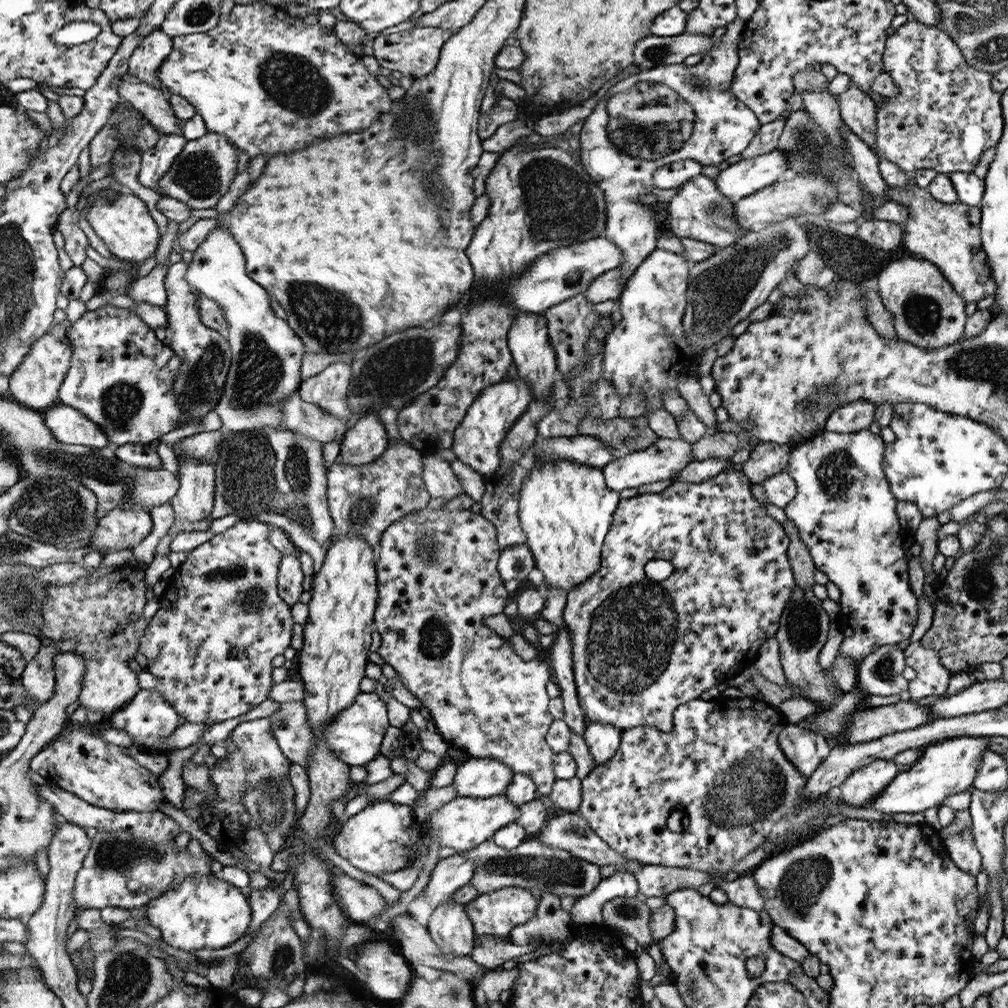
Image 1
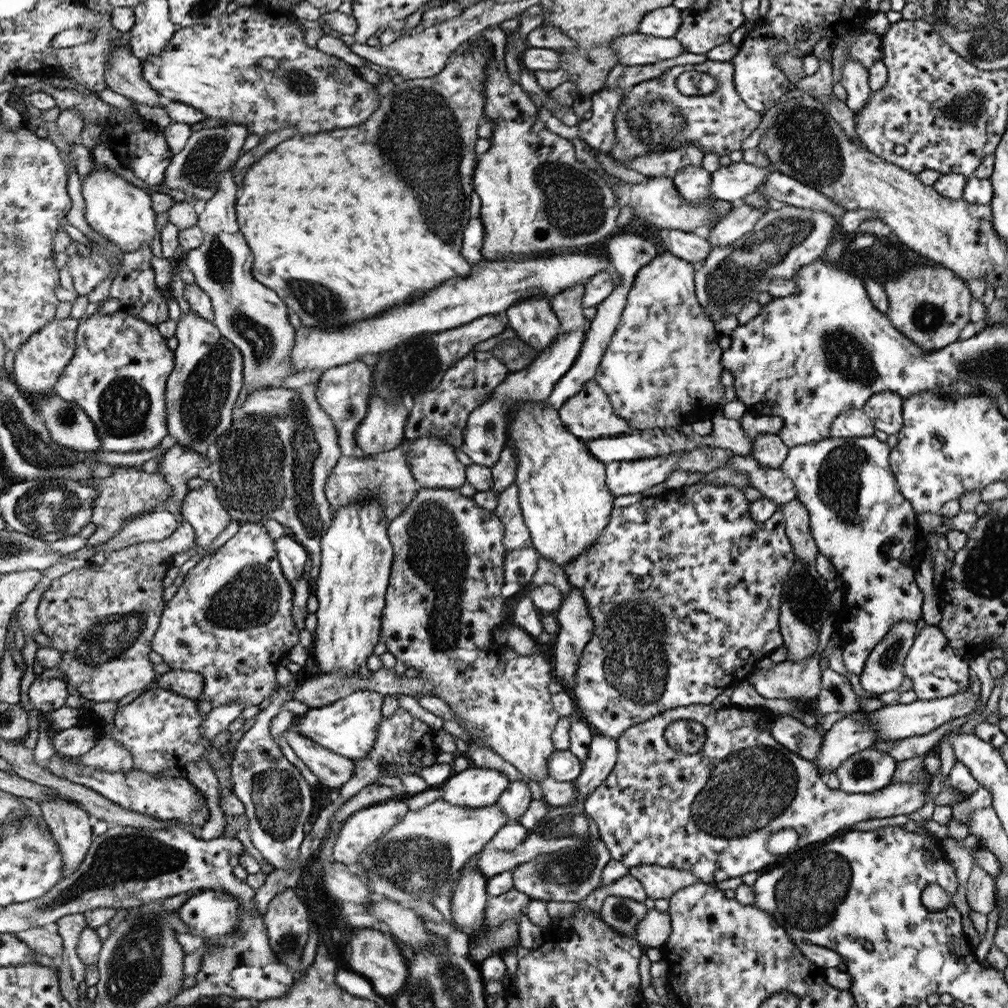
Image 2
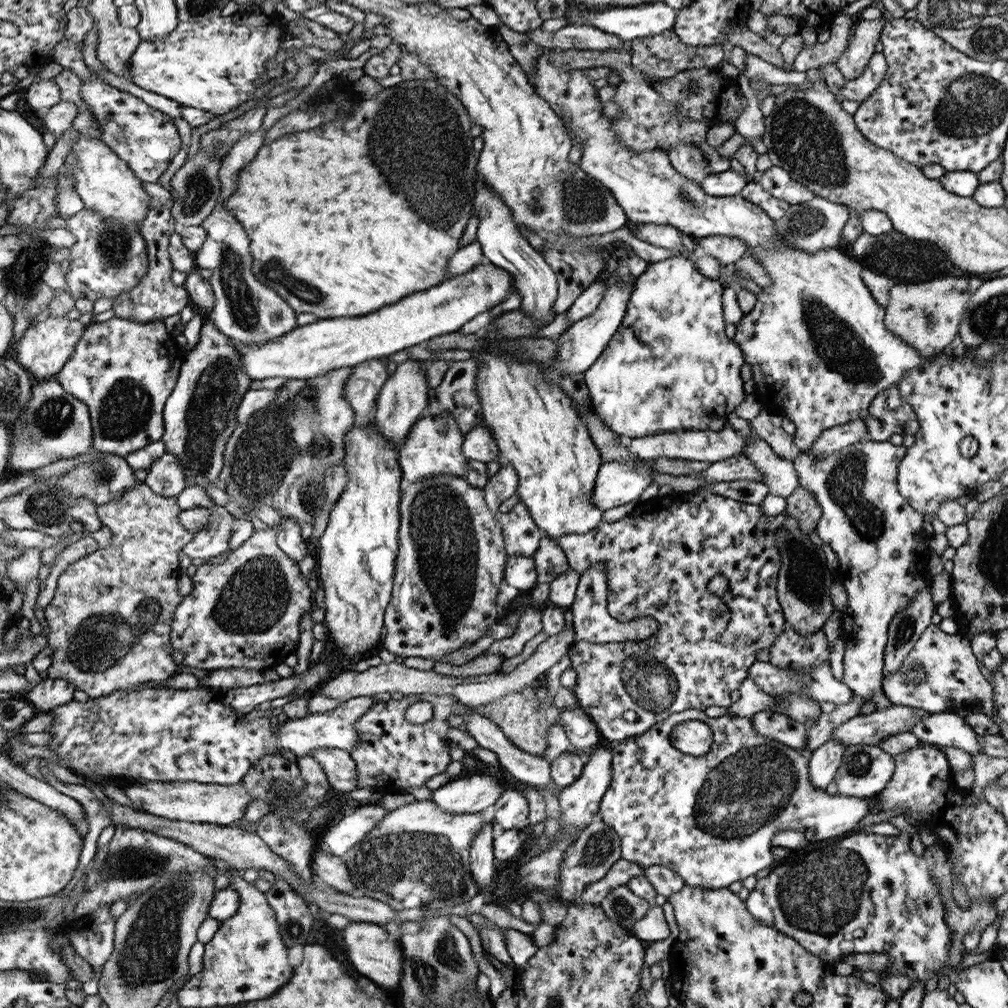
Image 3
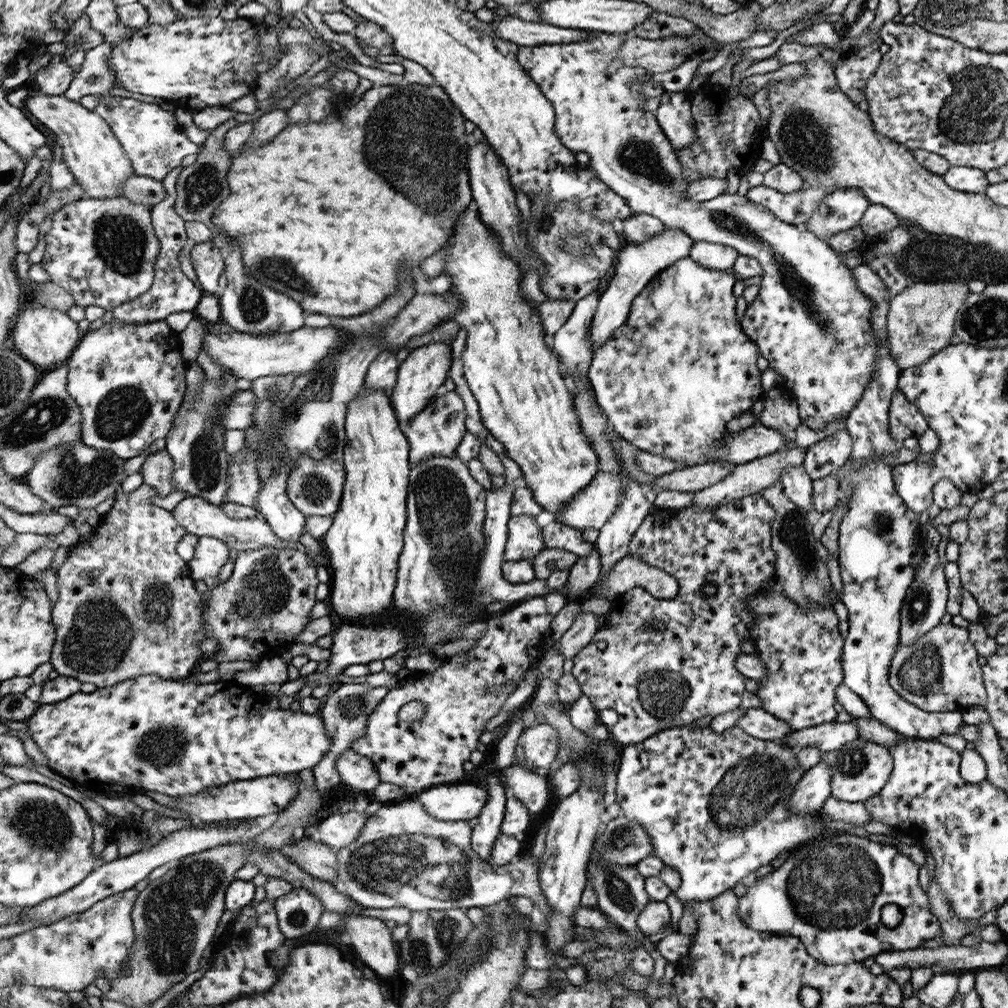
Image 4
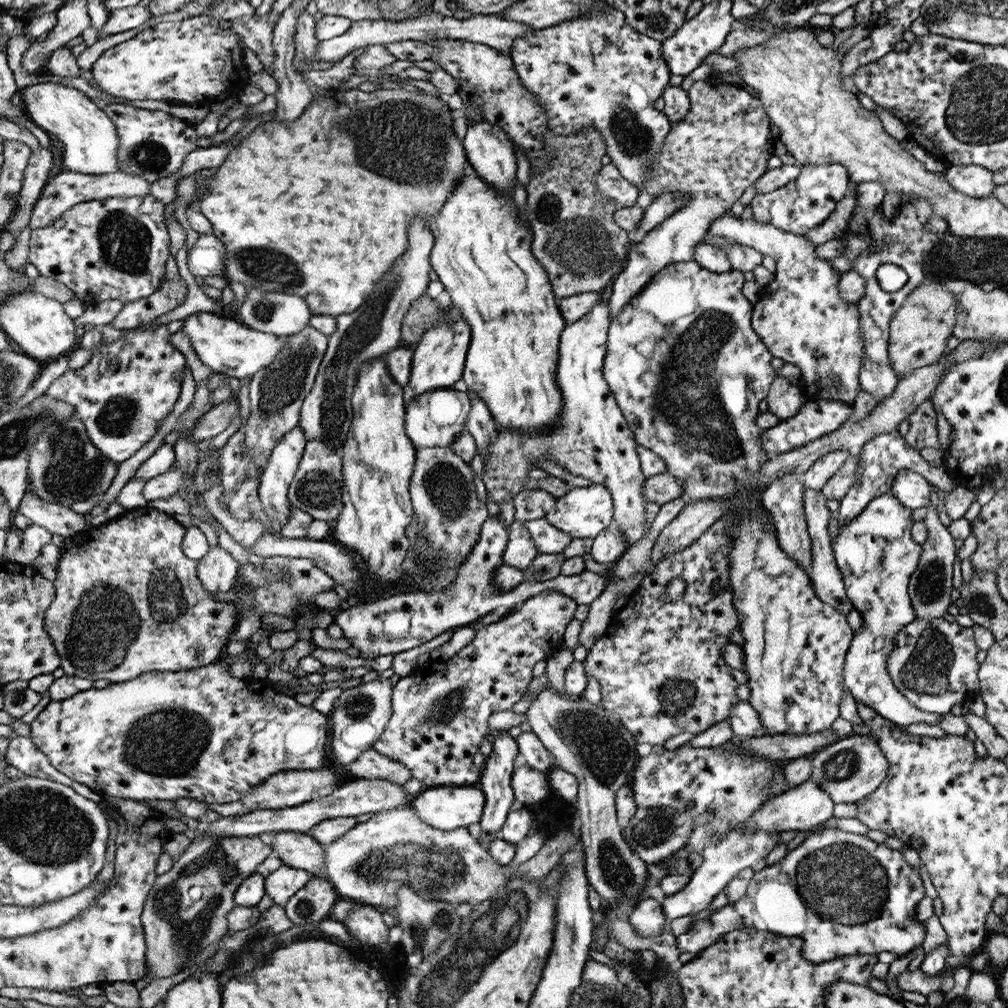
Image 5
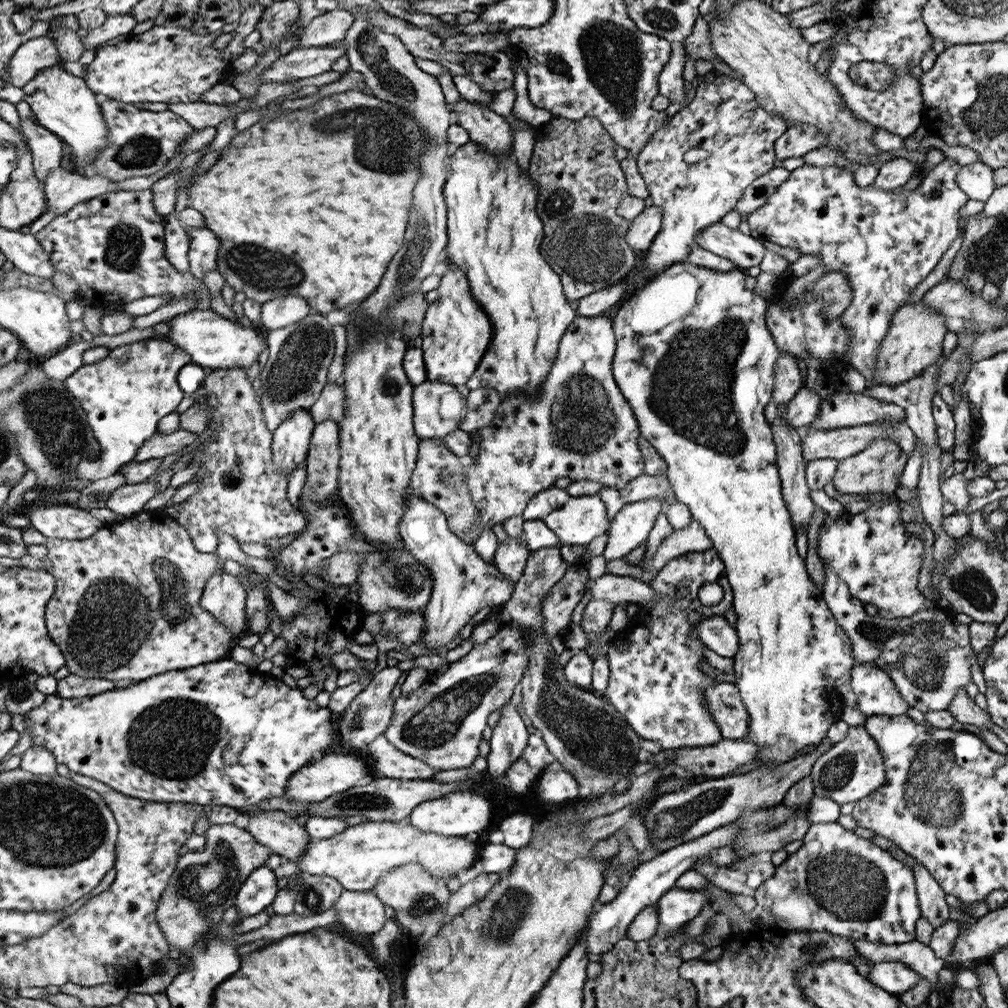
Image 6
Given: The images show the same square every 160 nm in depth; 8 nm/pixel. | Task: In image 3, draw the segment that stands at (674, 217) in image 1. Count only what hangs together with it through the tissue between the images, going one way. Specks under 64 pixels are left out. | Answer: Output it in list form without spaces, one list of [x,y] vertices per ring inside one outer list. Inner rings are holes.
[[[678,143],[668,151],[669,159],[686,178],[701,184],[711,172],[705,167],[703,152],[692,143]]]

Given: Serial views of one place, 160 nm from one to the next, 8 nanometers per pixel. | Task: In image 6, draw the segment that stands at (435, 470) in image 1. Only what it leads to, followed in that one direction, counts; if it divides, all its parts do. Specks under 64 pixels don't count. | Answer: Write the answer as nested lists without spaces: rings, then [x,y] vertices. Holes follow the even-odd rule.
[[[426,381],[413,390],[414,425],[421,440],[448,437],[466,416],[467,399],[448,382]]]

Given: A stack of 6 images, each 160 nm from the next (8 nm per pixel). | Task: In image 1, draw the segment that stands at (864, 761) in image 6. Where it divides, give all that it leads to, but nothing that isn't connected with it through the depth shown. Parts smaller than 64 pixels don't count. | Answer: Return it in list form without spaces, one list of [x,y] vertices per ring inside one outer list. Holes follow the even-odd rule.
[[[876,760],[854,771],[839,786],[839,798],[845,804],[855,807],[874,802],[897,776],[896,765],[893,761]]]

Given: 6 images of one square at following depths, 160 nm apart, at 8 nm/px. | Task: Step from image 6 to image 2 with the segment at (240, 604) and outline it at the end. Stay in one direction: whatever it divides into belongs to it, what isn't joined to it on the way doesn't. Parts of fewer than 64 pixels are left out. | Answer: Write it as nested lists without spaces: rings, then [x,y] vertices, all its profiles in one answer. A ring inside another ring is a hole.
[[[210,481],[206,486],[190,490],[185,495],[181,511],[184,521],[192,525],[197,533],[196,544],[190,551],[174,554],[174,567],[181,567],[190,558],[207,549],[214,538],[232,522],[232,517],[224,511]]]

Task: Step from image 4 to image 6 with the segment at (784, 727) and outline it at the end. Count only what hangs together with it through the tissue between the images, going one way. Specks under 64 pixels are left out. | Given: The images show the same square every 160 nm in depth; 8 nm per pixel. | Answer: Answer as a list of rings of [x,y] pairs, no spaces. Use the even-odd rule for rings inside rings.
[[[717,682],[706,689],[705,699],[723,736],[727,739],[744,739],[748,736],[749,711],[736,683]]]

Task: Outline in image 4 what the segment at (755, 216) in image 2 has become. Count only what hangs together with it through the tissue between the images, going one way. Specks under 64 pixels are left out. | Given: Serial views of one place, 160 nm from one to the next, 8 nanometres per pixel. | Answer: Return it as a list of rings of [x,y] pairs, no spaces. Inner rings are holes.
[[[694,241],[689,252],[689,257],[694,259],[694,262],[701,263],[703,267],[724,271],[733,268],[739,255],[731,246],[708,241]]]

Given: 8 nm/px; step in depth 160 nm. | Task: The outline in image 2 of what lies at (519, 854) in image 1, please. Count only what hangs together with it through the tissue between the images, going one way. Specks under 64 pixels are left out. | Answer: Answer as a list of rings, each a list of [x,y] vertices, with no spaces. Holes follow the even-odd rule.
[[[599,836],[594,840],[577,842],[576,845],[566,849],[539,854],[532,860],[517,864],[509,871],[513,874],[513,888],[529,895],[531,899],[578,903],[600,888],[600,875],[610,860],[612,860],[612,854],[608,845]]]

